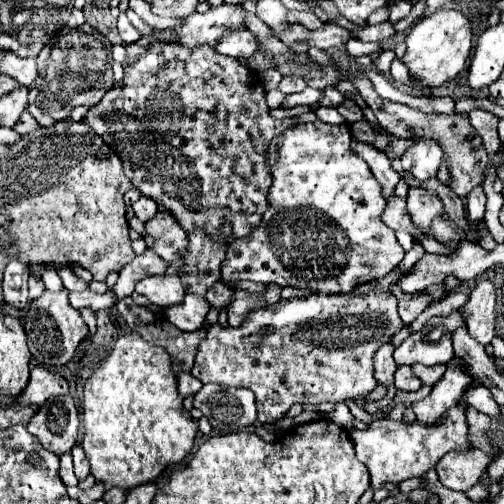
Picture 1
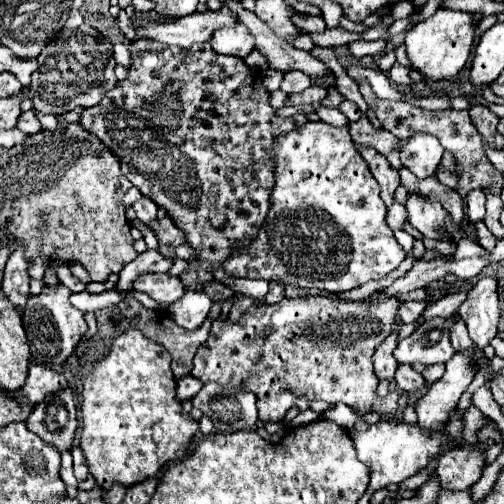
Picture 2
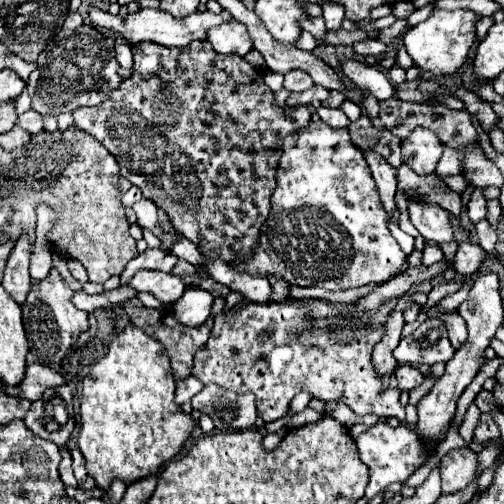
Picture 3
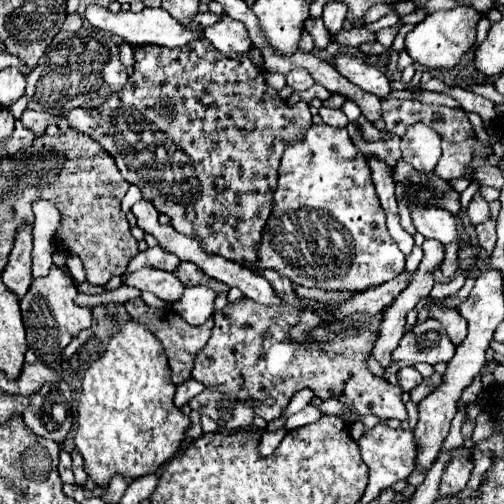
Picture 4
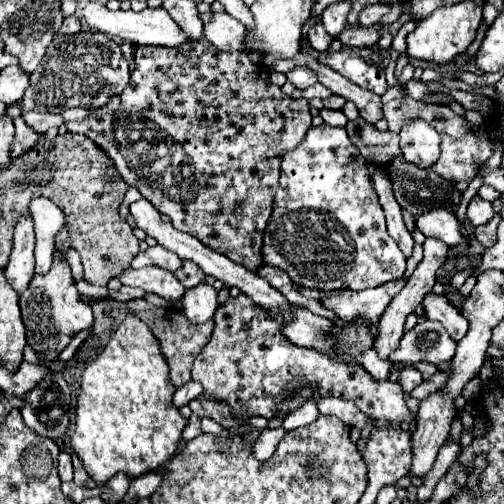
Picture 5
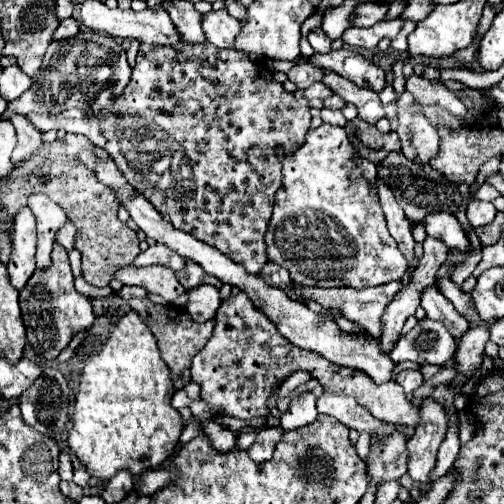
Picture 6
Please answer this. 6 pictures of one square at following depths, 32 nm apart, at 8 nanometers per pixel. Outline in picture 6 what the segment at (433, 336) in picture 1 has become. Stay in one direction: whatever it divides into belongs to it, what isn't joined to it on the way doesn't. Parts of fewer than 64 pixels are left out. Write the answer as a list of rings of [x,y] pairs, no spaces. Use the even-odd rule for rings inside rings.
[[[420,320],[408,334],[404,334],[396,348],[390,352],[390,358],[400,364],[412,360],[418,364],[444,364],[456,352],[456,340],[436,320]]]

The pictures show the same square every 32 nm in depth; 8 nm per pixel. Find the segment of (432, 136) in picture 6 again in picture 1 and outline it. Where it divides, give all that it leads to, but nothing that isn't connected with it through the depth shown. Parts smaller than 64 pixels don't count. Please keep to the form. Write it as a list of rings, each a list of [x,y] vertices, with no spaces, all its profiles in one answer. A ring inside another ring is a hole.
[[[416,138],[416,144],[410,150],[406,150],[406,154],[402,156],[402,166],[416,180],[426,180],[438,174],[442,156],[444,154],[436,144],[436,140]]]

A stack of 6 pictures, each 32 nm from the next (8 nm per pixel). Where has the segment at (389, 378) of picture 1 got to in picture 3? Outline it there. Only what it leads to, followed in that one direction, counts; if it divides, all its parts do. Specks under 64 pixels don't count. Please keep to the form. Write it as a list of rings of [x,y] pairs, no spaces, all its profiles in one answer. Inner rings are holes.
[[[432,280],[422,282],[422,284],[414,286],[408,294],[400,296],[396,310],[390,314],[390,320],[388,320],[388,324],[386,324],[386,336],[376,344],[374,354],[372,354],[374,368],[376,368],[376,374],[378,374],[380,378],[384,378],[384,376],[392,376],[394,370],[396,370],[396,366],[398,366],[396,360],[392,358],[392,350],[394,350],[394,348],[398,346],[398,342],[400,342],[400,332],[402,332],[402,326],[404,326],[402,310],[404,310],[410,302],[414,302],[414,300],[410,298],[410,294],[414,294],[416,290],[428,294],[428,292],[432,290]]]

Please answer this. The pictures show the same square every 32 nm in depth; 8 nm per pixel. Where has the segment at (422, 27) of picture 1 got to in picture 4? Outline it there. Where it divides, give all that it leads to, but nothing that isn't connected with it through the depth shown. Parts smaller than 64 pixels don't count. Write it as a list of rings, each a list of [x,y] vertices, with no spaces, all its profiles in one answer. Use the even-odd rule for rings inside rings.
[[[460,6],[454,10],[436,10],[424,22],[416,24],[412,32],[406,34],[406,50],[410,58],[430,70],[452,70],[460,64],[462,56],[472,48],[476,40],[476,24],[480,14],[470,6]]]

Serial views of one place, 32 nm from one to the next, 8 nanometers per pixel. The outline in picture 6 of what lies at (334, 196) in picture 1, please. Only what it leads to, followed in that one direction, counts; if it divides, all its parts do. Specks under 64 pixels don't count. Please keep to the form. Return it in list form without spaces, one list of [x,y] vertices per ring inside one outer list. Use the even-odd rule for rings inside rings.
[[[322,124],[308,130],[304,144],[282,162],[282,188],[276,192],[274,214],[266,230],[266,256],[290,272],[294,284],[318,288],[366,288],[400,280],[408,268],[402,252],[392,240],[378,196],[370,192],[366,180],[352,180],[352,168],[360,164],[358,150],[350,144],[346,130]]]

